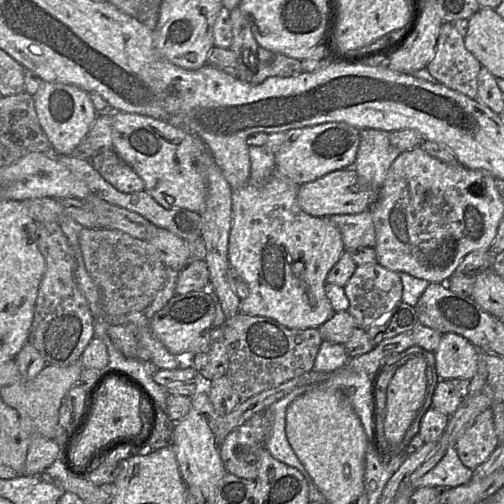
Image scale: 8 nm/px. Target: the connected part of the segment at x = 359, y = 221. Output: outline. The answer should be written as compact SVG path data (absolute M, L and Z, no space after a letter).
M369 211L338 214L327 218L340 232L345 249L372 247L376 243L374 223Z

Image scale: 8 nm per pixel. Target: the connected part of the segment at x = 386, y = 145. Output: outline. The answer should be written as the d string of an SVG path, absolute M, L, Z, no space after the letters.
M373 128L361 130L360 145L353 166L360 184L379 189L400 153L391 144L388 131Z

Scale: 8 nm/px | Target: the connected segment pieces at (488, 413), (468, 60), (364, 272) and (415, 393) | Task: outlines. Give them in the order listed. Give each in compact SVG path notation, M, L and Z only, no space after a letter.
M487 408L465 427L454 448L463 465L474 470L488 459L498 442L493 410Z
M452 23L441 25L435 55L426 68L439 83L477 99L477 77L482 65L465 47L464 36Z
M379 263L357 266L343 288L349 300L347 312L355 319L358 327L362 329L366 329L378 320L387 317L388 313L401 302L403 290L399 274Z
M413 345L387 362L393 364L400 359L404 359L404 362L395 369L386 389L382 435L389 439L389 442L400 441L414 418L422 418L423 413L431 408L432 395L440 381L435 368L434 353Z

